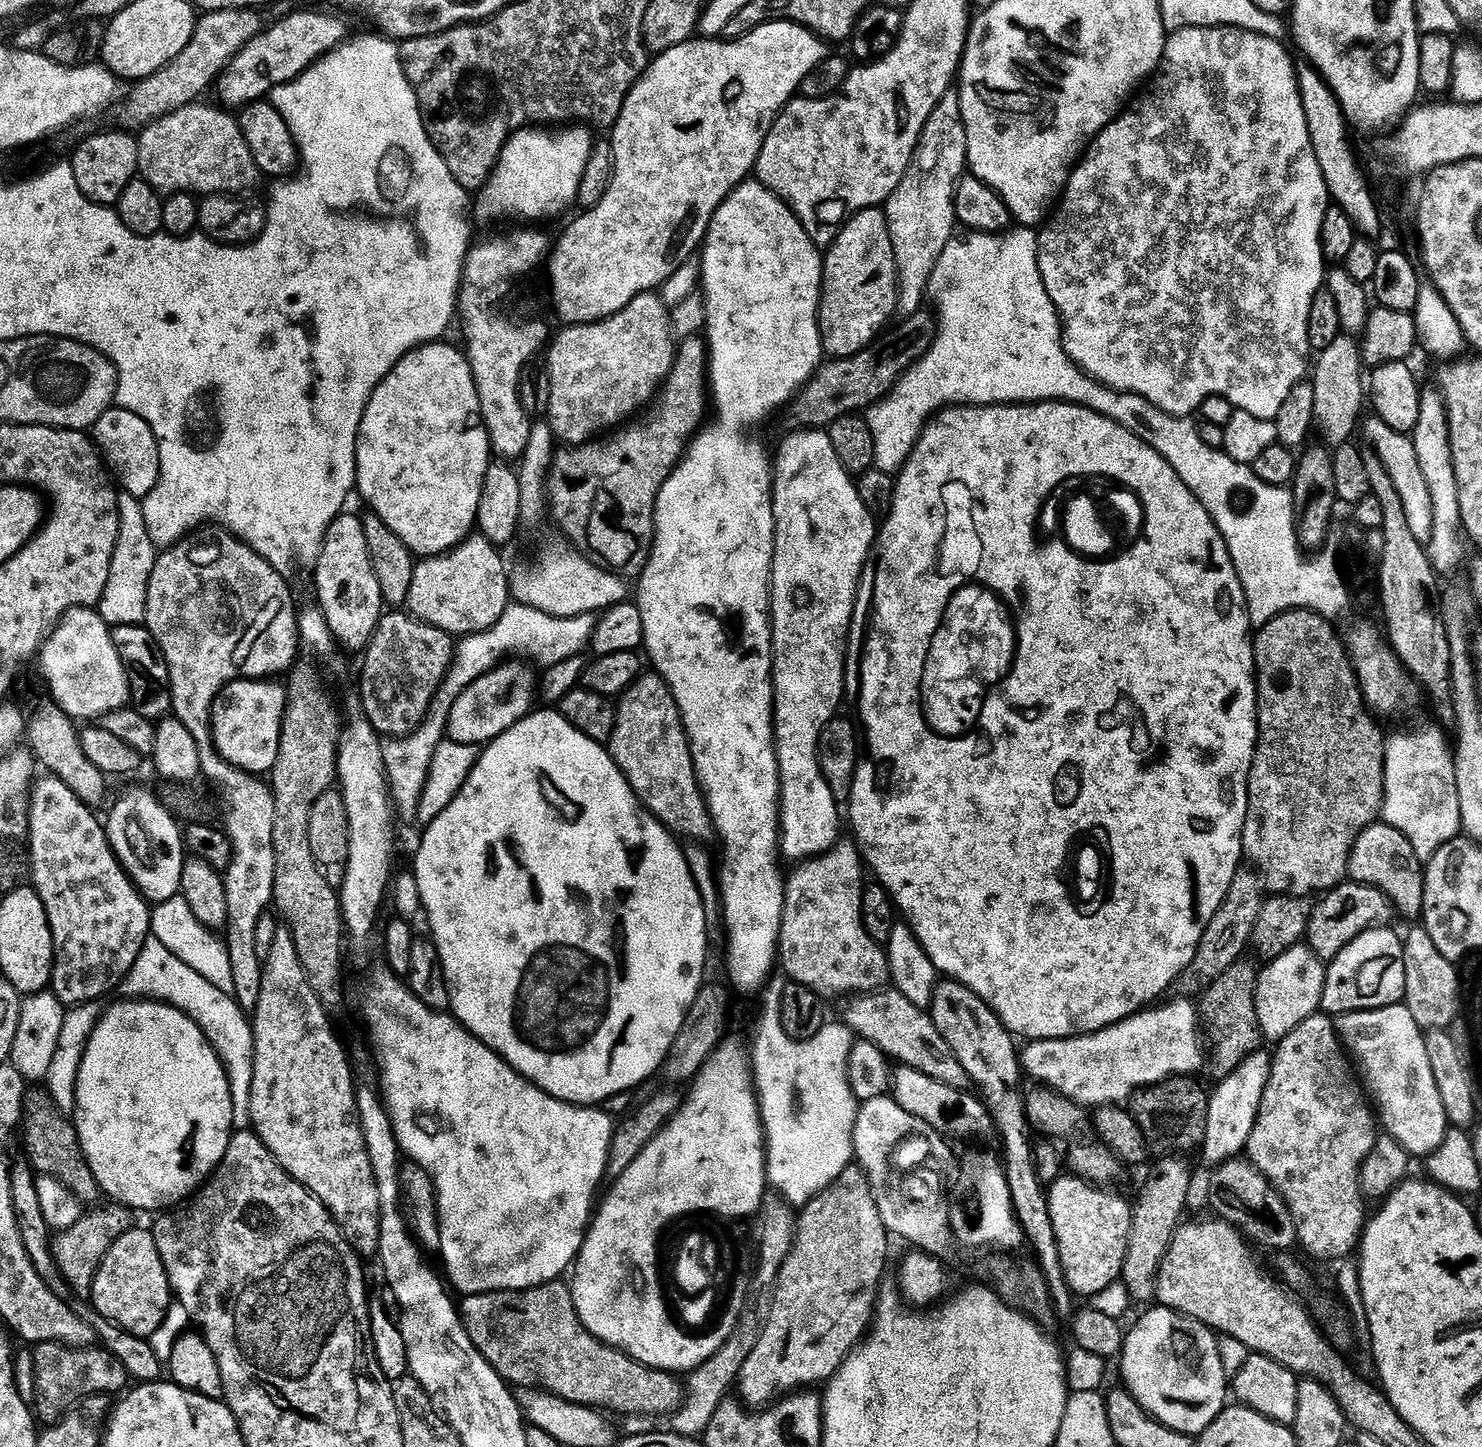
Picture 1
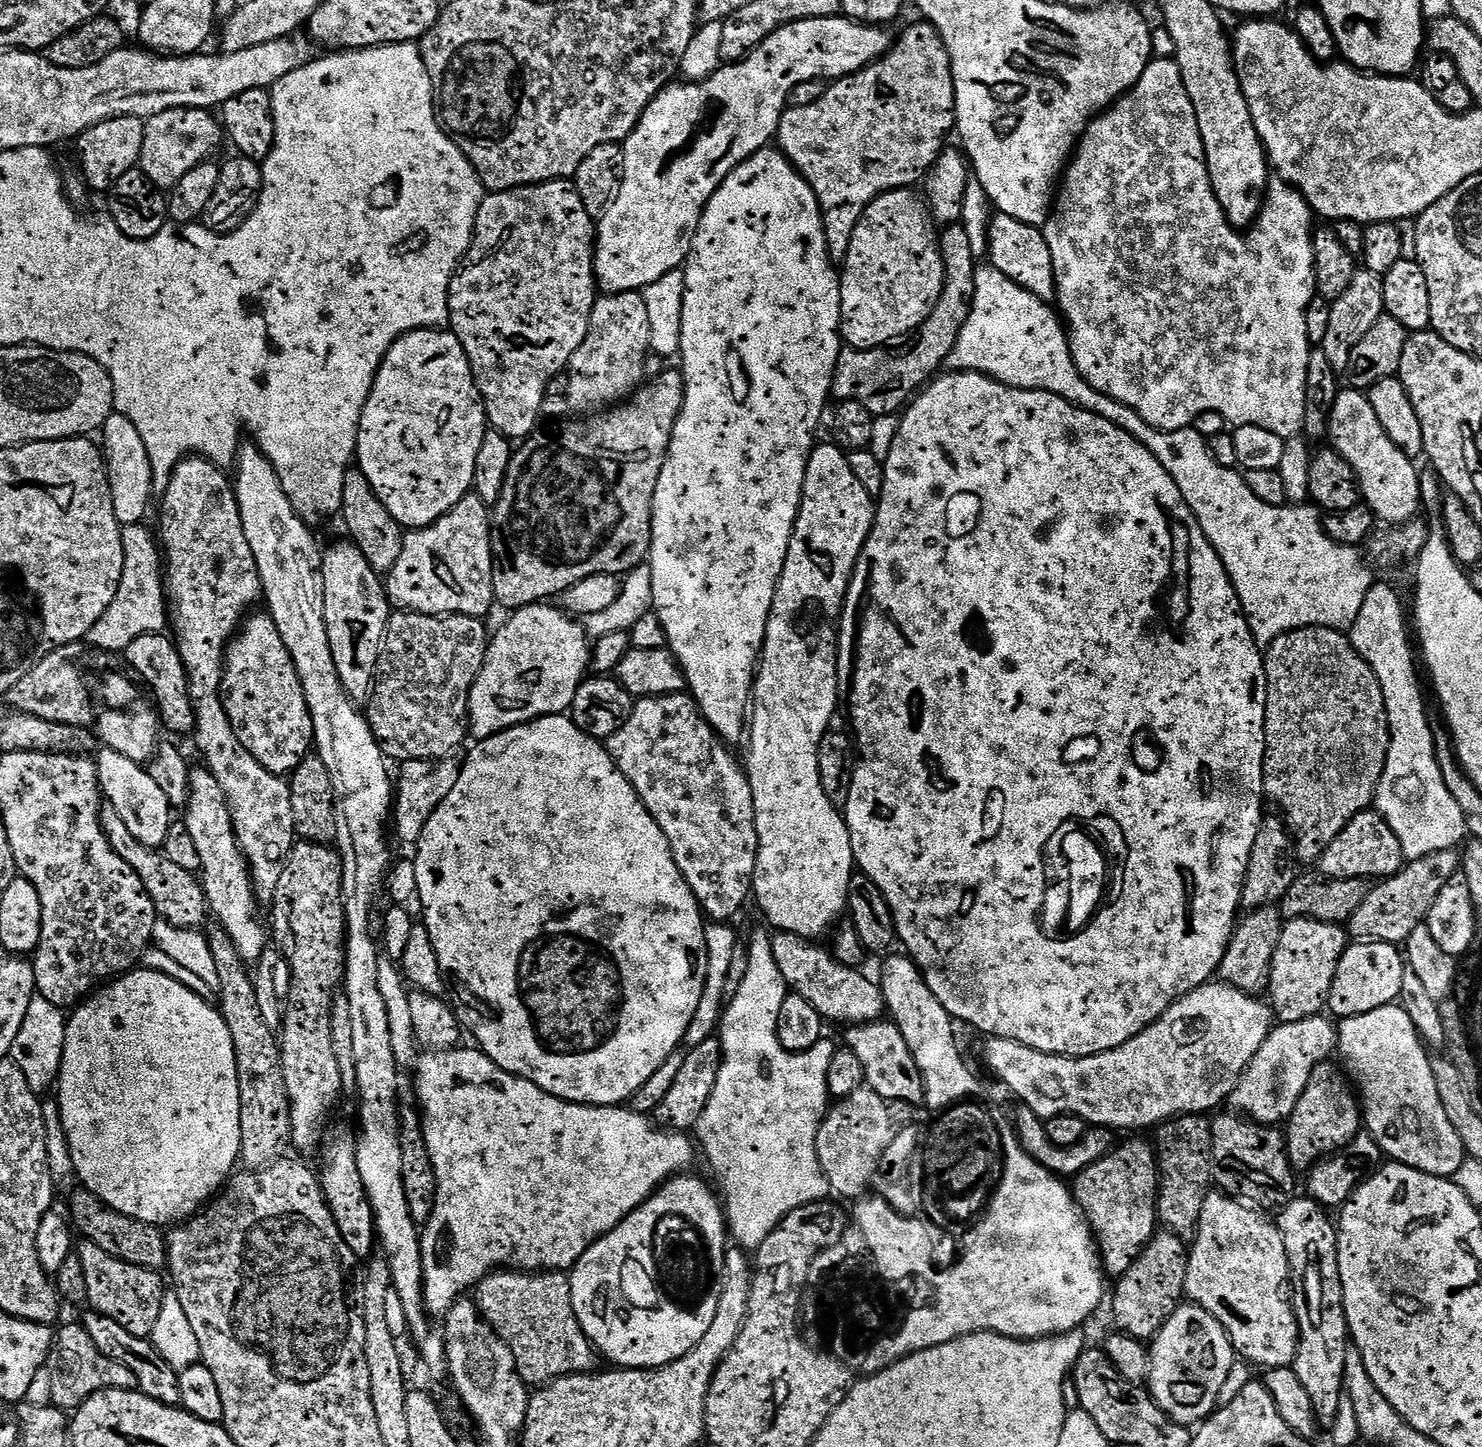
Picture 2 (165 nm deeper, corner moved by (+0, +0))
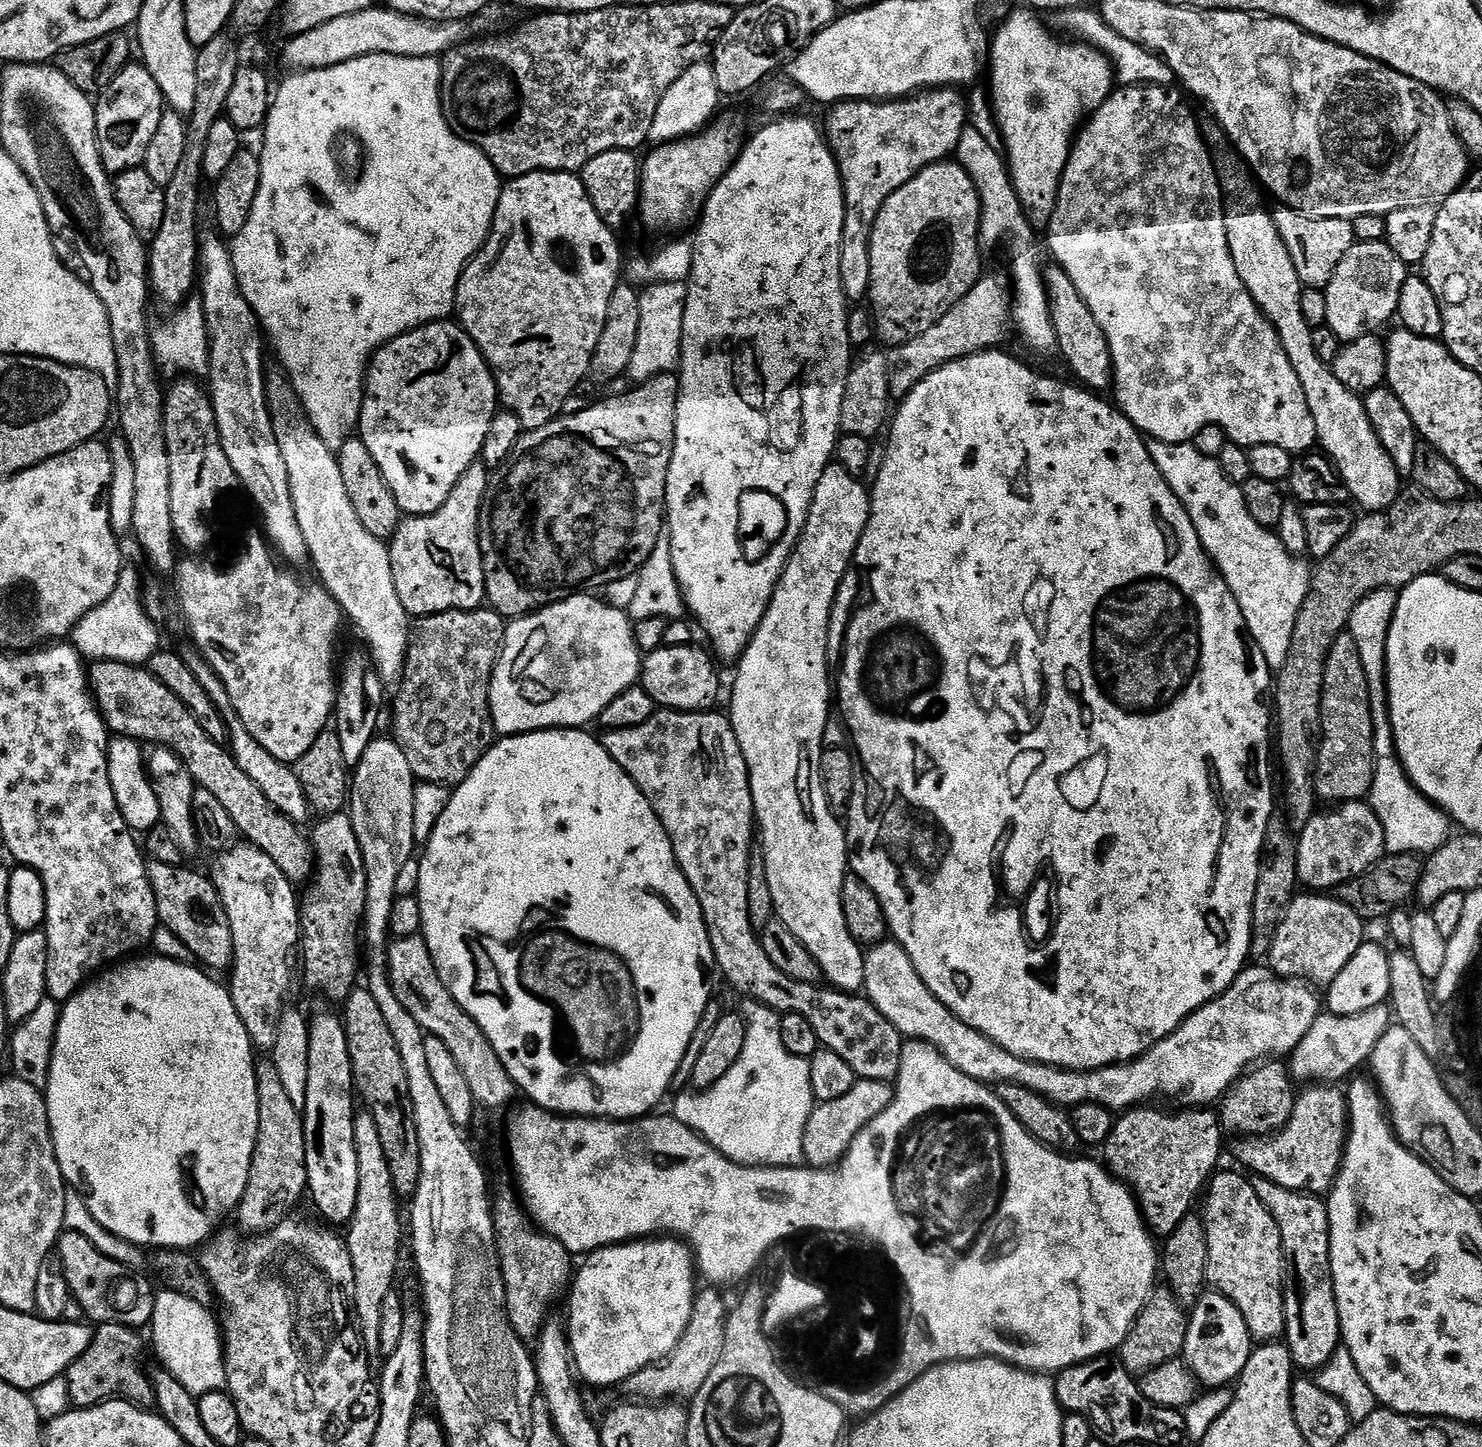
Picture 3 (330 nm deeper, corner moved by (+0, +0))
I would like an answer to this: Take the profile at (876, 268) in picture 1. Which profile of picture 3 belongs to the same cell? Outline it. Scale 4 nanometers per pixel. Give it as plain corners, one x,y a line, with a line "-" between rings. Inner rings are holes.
947,159
940,161
939,164
931,164
928,168
921,170
910,182
906,182
901,188
894,190
894,194
890,194
890,198
886,198
886,202
874,222
874,230
870,238
870,286
868,287
866,300
870,305
874,321
874,332
878,340
888,344
887,346
905,344
907,340
914,339
918,334
930,330
930,326
937,324
940,318
945,316
980,281
982,275
980,252
982,253
979,192
971,180
970,174
966,172
960,163

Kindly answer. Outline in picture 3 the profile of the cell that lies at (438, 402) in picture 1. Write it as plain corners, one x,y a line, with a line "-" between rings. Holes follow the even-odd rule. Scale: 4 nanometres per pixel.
437,322
396,336
380,348
366,373
364,405
360,411
358,438
366,442
382,478
390,486
401,513
429,516
450,498
454,486
472,464
480,460
482,442
498,411
498,393
492,369
475,342
456,322

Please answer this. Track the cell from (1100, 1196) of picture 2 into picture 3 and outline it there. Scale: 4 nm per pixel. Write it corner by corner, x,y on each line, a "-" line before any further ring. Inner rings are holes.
1137,1106
1127,1109
1127,1111
1117,1119
1116,1125
1112,1128
1110,1138
1102,1146
1102,1152
1104,1152
1102,1160
1108,1171
1111,1172
1121,1184
1126,1184
1132,1189
1132,1194
1136,1197
1136,1203
1140,1205
1140,1212
1144,1215
1144,1223
1148,1225
1149,1229
1151,1229
1157,1237
1166,1238
1177,1226
1180,1225
1182,1218
1186,1218
1193,1209
1195,1209
1192,1207
1195,1206
1196,1199
1198,1199
1199,1196
1201,1199
1206,1185
1211,1181
1214,1173
1217,1171
1218,1165
1216,1165
1216,1163
1220,1160
1220,1147
1223,1146
1226,1136
1222,1131
1219,1115
1217,1115
1215,1111
1209,1110
1207,1107
1172,1110
1176,1112
1163,1112
1162,1109
1156,1107
1160,1106

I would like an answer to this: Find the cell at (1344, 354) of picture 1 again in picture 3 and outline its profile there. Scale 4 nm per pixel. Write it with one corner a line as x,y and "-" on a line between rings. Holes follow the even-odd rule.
1383,239
1368,240
1365,244
1364,241
1357,242
1350,254
1342,258
1338,270
1334,270
1334,278
1330,278
1328,287
1323,289
1326,298
1326,327
1332,330
1341,342
1379,333
1379,328
1388,319
1396,316
1398,298
1402,298
1402,286
1407,282
1409,275
1409,265
1404,264
1402,258
1398,258
1398,254
1394,254
1394,250
1390,250
1390,246

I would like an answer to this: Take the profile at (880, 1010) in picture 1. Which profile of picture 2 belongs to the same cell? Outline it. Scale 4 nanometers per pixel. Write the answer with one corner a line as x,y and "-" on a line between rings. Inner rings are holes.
777,931
772,936
774,962
778,962
778,970
782,970
782,978
789,989
806,998
828,1022
837,1020
840,1024
851,1026
881,1019
886,1009
879,983
875,979
867,980
859,967
841,964
827,947
815,948
812,944
815,943
789,932

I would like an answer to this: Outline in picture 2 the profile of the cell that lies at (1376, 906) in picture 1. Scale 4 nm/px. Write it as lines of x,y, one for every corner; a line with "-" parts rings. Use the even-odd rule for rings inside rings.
1442,850
1426,858
1407,861
1399,872
1381,879
1377,888
1376,885
1369,887
1362,906
1358,906
1358,910
1354,910
1348,919
1347,931
1360,942
1403,945
1410,934
1414,934
1414,930
1427,921
1434,898
1438,898
1442,886
1446,886
1446,882
1450,882
1461,868
1462,856
1456,850

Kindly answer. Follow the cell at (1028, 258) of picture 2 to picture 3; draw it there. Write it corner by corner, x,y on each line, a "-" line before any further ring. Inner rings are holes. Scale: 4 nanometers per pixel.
1059,266
1051,267
1043,269
1043,277
1048,291
1050,318
1057,335
1058,356
1068,363
1069,370
1085,389
1104,394
1114,384
1110,344
1106,342
1106,334
1102,334
1102,326
1098,326
1094,314
1090,314
1090,306
1082,302
1074,282
1070,282
1070,274
1066,274

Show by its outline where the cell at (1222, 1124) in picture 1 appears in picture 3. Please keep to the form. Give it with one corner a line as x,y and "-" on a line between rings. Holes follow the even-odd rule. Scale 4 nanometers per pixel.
1387,1003
1374,1006
1362,1014
1333,1016
1322,1014
1306,1030
1306,1038
1290,1053
1290,1071
1296,1082
1344,1082
1372,1058
1374,1046
1393,1027
1394,1013

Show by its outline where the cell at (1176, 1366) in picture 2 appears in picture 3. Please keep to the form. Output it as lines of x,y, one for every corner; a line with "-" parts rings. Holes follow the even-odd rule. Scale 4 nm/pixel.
1205,1291
1204,1297
1196,1303
1195,1308
1191,1309
1188,1318
1182,1359
1197,1381
1203,1387
1205,1384
1204,1388
1208,1390
1222,1388
1239,1380
1254,1347
1252,1335
1248,1333
1246,1326
1246,1318
1232,1320
1232,1336
1212,1336
1212,1332
1220,1332
1220,1328
1224,1328
1224,1324
1220,1324
1220,1320
1224,1320
1226,1301
1228,1299
1218,1291
-
1208,1312
1212,1312
1212,1320
1208,1320
-
1204,1336
1212,1336
1212,1340
1204,1340
-
1204,1344
1208,1344
1208,1348
1212,1348
1212,1352
1204,1352

